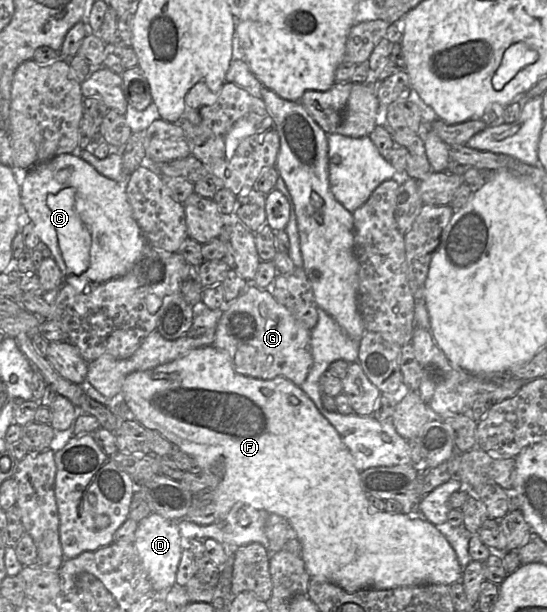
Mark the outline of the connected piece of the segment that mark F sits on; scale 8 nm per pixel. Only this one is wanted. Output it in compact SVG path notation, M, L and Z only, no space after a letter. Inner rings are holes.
M216 346L197 348L186 356L170 363L159 365L146 371L130 373L124 380L121 391L124 401L132 414L145 428L160 433L178 449L193 457L211 481L213 503L218 513L218 522L225 522L236 503L249 505L257 510L266 511L285 518L293 527L301 543L301 558L306 571L314 580L333 583L347 592L364 588L376 590L394 589L397 587L419 586L427 584L451 585L462 582L462 571L456 554L443 534L421 512L388 512L372 507L360 482L360 472L356 469L352 455L341 440L340 435L331 423L319 412L314 402L300 386L280 377L274 380L260 380L239 374L233 365L229 352Z

